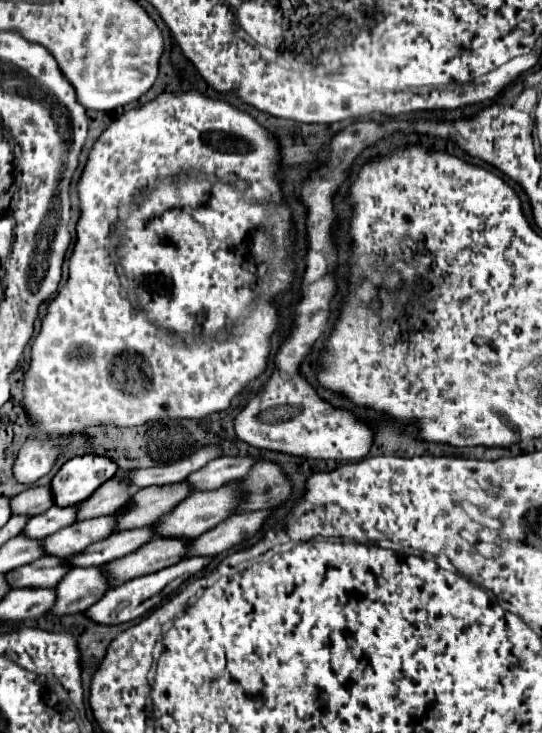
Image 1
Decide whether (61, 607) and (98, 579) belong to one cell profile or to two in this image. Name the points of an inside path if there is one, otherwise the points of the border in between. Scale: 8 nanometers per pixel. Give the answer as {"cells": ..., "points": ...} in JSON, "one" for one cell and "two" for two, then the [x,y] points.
{"cells":"one","points":[[62,604]]}

